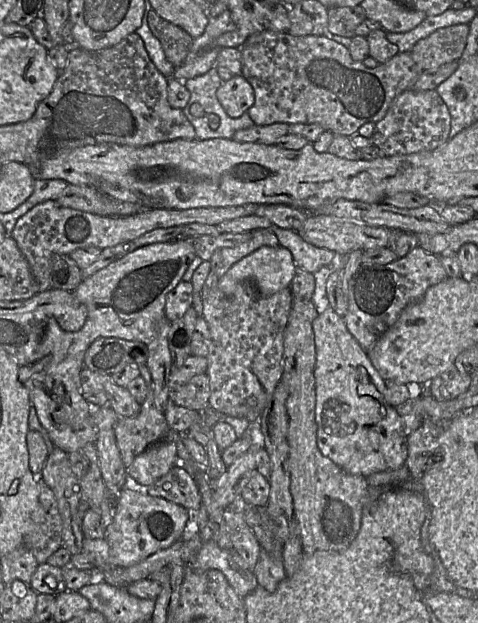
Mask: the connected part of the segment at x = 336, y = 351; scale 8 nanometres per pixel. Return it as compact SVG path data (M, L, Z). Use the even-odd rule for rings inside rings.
M329 306L313 321L316 348L314 369L316 391L317 446L320 452L330 458L345 472L368 477L369 475L396 470L407 459L407 437L404 434L403 419L396 407L385 398L386 382L368 357L367 351L350 333L343 317Z

